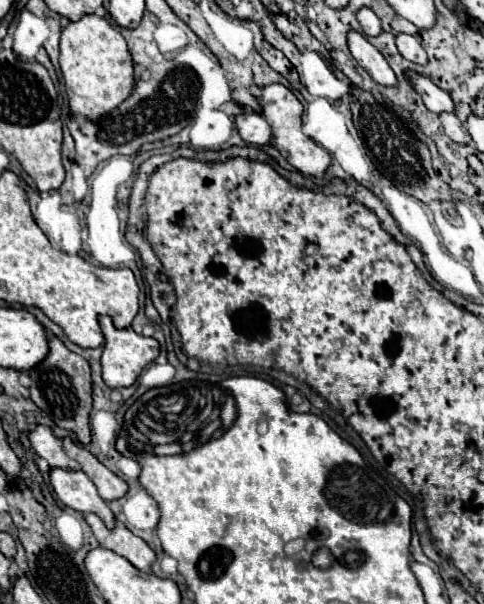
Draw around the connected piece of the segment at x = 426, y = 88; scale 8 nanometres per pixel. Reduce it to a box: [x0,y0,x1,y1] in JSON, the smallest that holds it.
[408,72,456,114]

